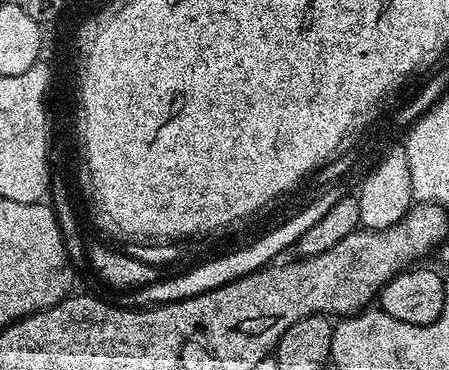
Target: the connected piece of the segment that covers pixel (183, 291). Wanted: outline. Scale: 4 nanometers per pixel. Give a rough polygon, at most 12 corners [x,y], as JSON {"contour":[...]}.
{"contour":[[341,187],[317,199],[301,219],[265,243],[206,258],[126,294],[124,306],[178,303],[262,270],[343,198]]}

